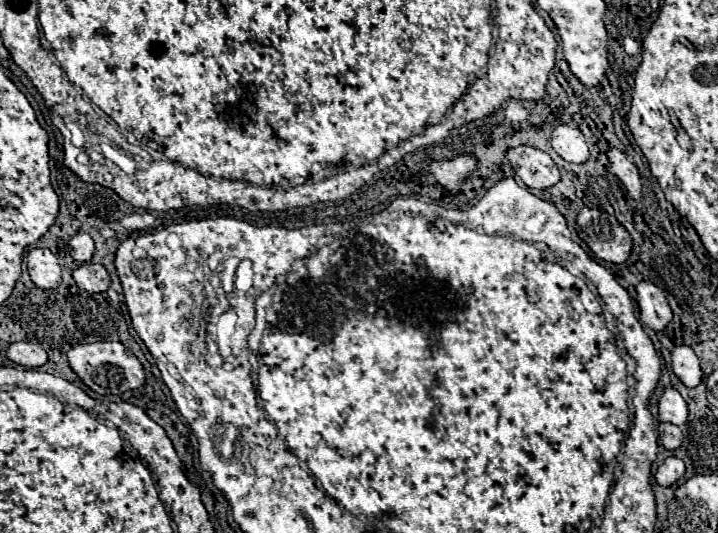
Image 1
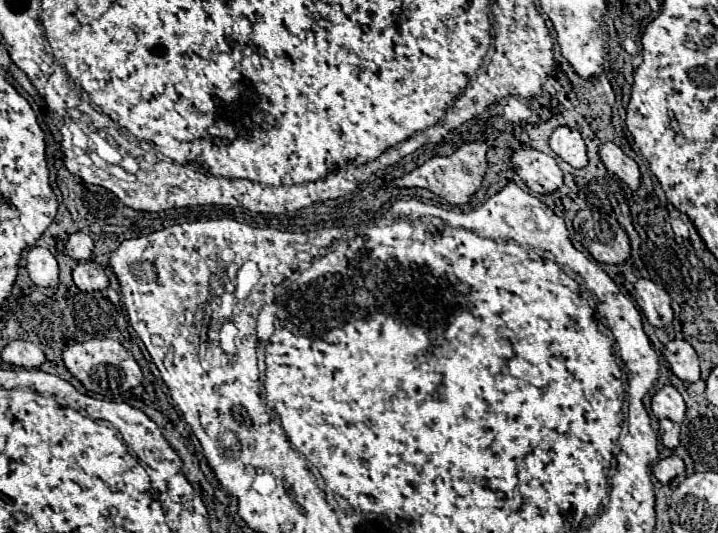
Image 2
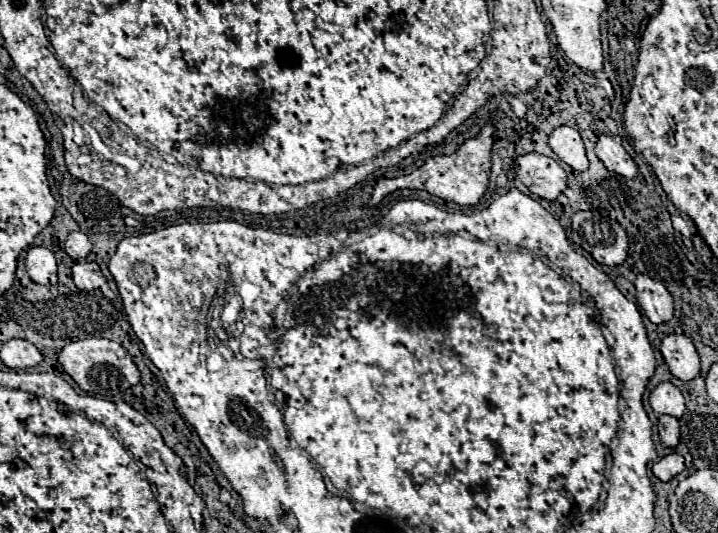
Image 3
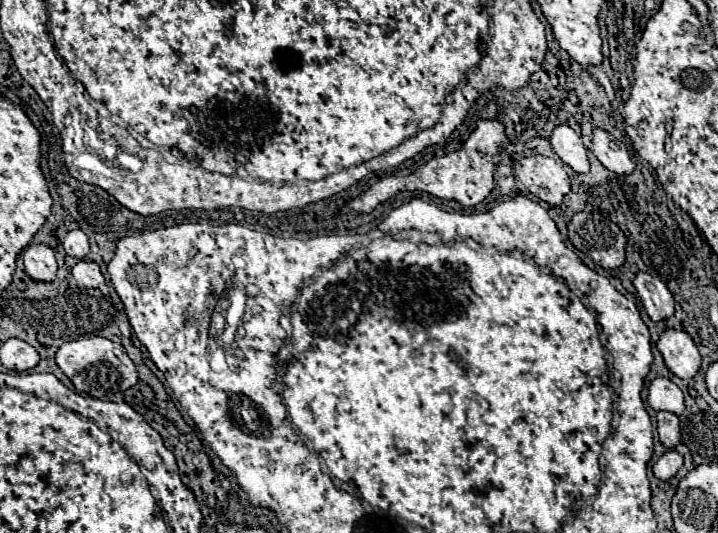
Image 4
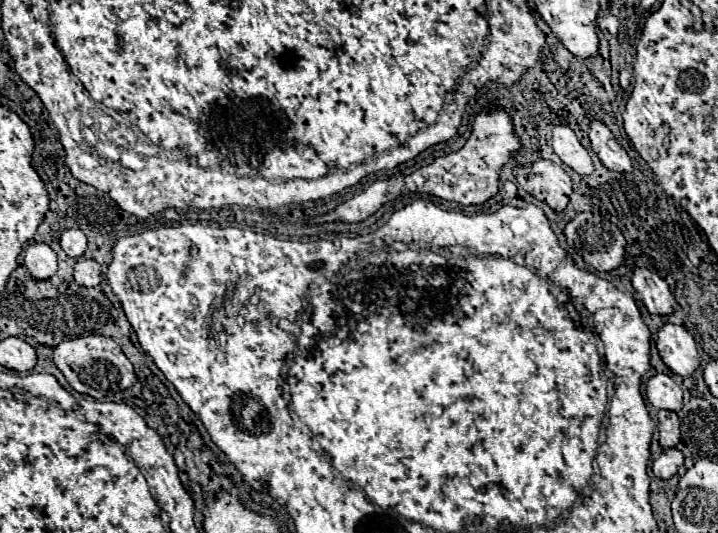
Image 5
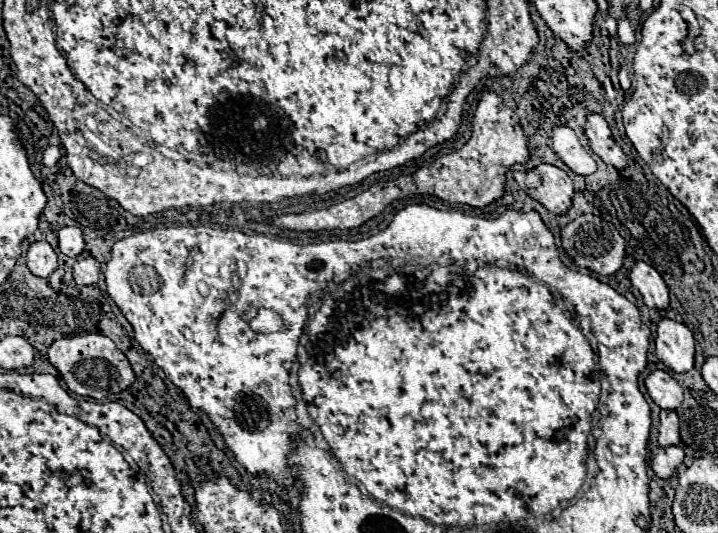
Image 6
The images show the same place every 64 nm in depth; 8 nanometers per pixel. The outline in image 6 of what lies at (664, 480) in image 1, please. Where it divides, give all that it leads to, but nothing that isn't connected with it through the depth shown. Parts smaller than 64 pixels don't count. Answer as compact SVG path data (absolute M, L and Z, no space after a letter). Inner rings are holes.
M668 446L668 448L656 448L650 458L650 468L654 470L656 476L660 478L670 478L676 468L682 464L684 452L680 446Z

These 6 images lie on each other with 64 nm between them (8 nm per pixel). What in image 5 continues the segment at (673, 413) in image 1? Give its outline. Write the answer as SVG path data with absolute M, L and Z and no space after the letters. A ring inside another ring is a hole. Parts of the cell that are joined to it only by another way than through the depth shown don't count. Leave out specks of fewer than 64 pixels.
M654 374L646 382L646 396L654 408L674 412L682 408L682 390L668 374Z

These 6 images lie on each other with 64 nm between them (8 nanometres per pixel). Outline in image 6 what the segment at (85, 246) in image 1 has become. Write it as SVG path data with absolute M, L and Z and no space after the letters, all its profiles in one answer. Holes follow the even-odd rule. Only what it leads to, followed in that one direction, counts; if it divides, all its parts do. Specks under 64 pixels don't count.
M78 226L74 228L62 228L58 232L58 246L60 246L60 252L66 254L66 256L80 256L82 250L84 250L84 238L82 238L82 230Z

